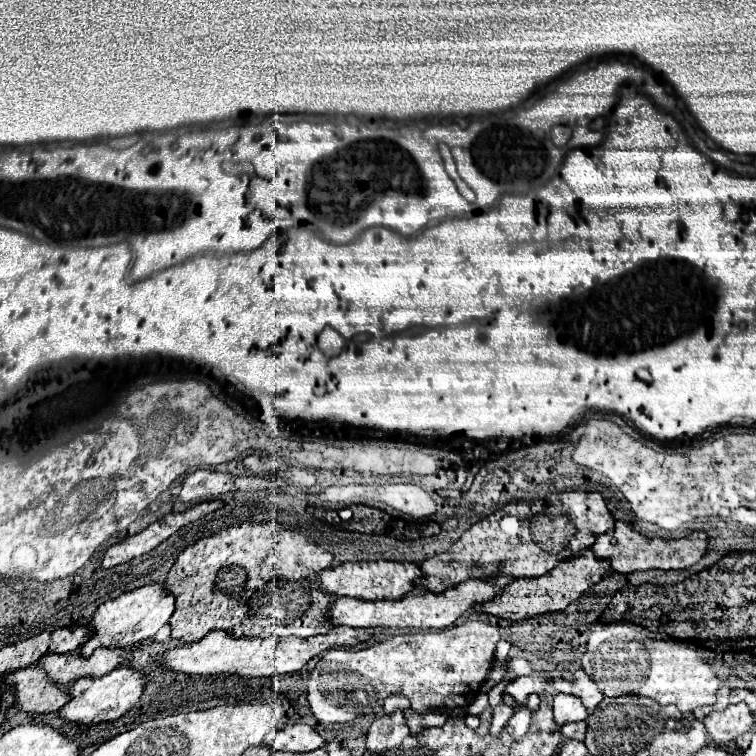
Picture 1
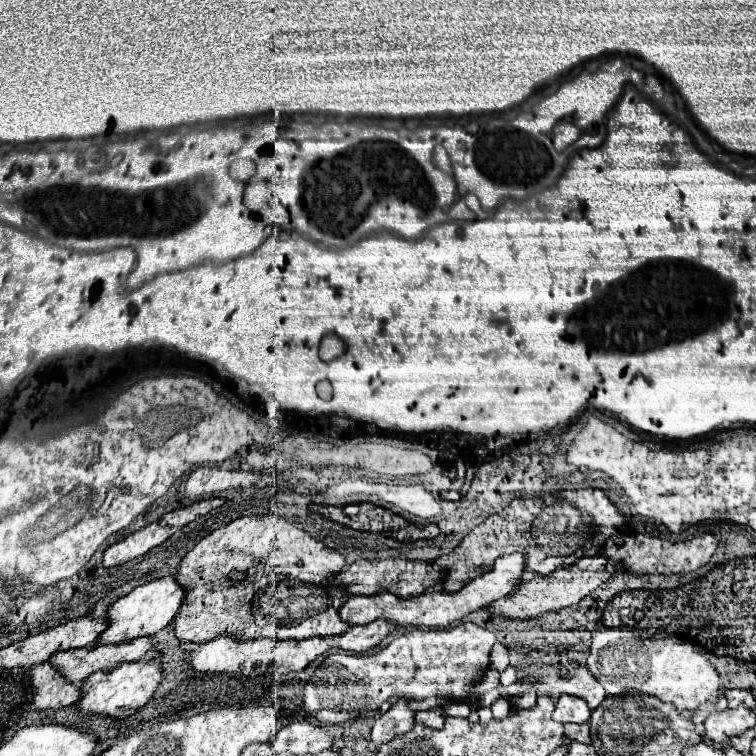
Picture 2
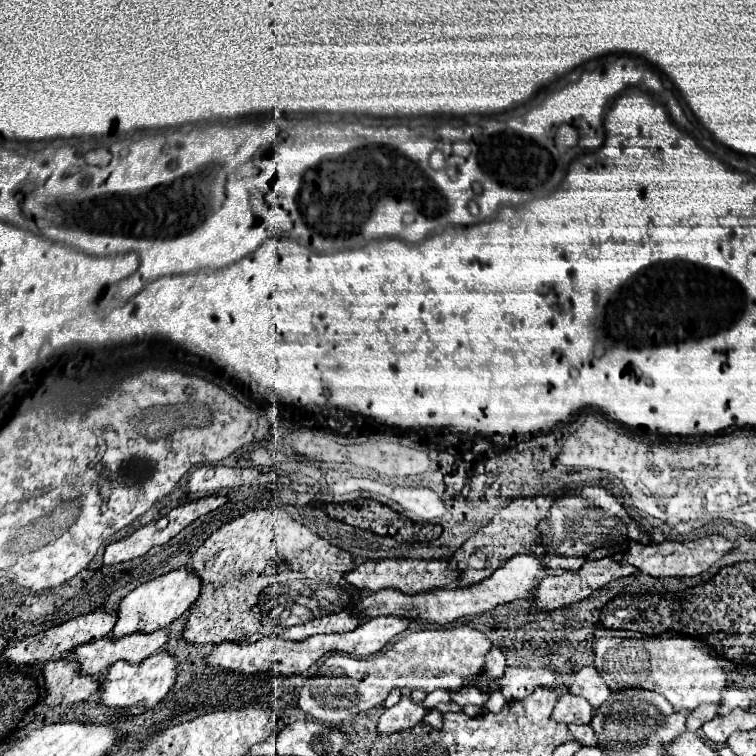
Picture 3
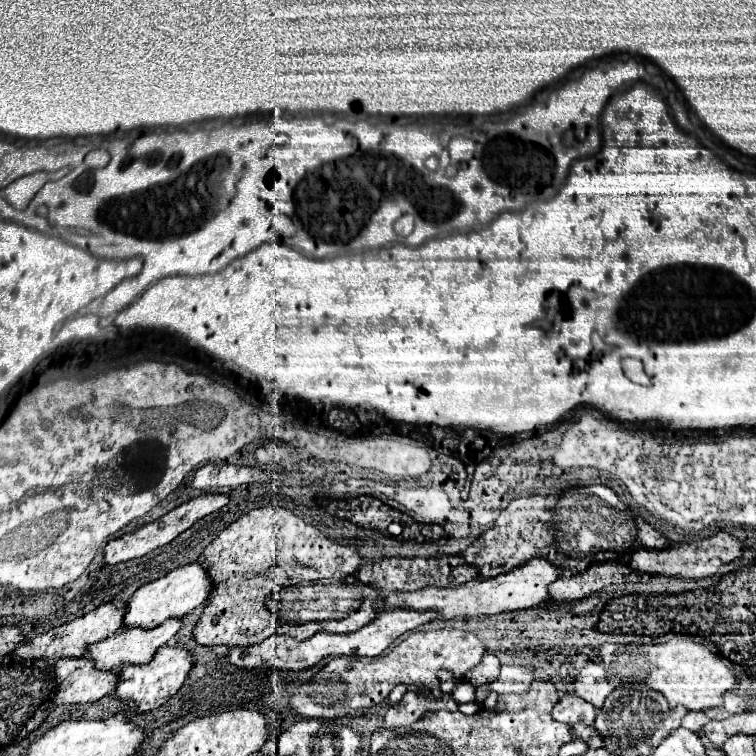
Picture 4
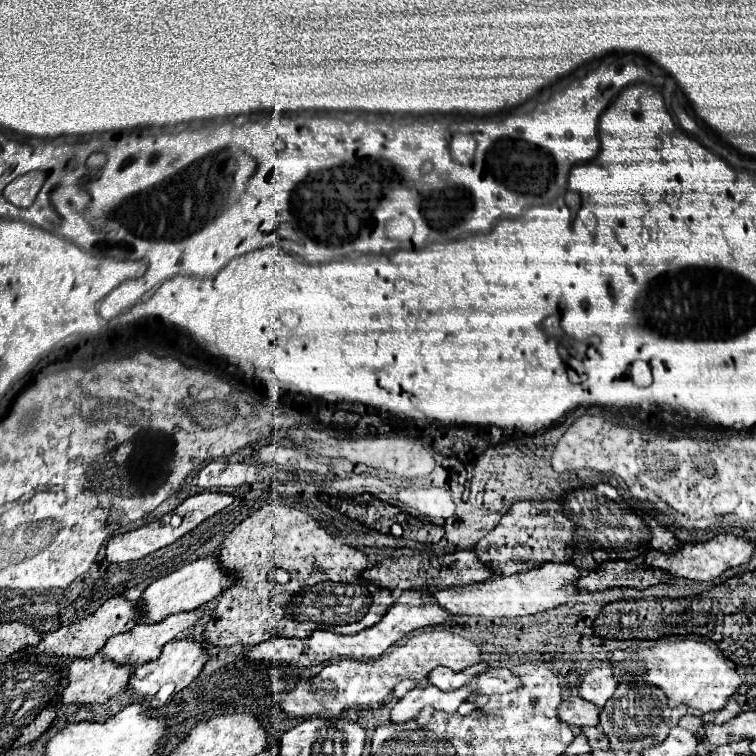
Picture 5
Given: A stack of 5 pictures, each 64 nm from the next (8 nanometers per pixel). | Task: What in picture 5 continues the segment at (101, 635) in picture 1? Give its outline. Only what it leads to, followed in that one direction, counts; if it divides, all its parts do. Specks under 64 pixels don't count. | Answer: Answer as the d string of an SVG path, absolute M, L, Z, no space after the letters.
M206 556L200 558L196 562L190 562L158 580L154 580L138 598L136 610L140 616L140 622L150 622L156 624L160 620L164 620L170 614L178 614L178 612L188 612L188 610L196 610L202 604L214 600L216 596L220 596L220 592L224 588L228 588L236 578L232 574L226 574L218 564L214 556Z

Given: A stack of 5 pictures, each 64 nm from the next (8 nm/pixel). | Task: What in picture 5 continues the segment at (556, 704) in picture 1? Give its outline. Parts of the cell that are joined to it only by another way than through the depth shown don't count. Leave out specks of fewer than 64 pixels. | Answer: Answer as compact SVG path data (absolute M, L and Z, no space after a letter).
M570 698L562 700L558 706L558 718L570 726L596 726L600 710L584 700L584 698Z

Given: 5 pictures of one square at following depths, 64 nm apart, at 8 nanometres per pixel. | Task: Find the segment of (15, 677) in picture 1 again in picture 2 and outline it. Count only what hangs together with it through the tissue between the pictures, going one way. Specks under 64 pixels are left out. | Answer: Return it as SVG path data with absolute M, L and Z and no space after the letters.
M44 662L30 670L30 692L32 692L32 708L34 710L56 710L74 704L80 698L80 688L64 678L60 678L54 668Z

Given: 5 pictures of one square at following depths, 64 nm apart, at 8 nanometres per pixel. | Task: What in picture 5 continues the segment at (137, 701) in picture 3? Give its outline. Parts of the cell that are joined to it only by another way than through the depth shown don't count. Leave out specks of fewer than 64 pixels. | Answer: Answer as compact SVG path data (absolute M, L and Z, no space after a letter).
M174 640L174 642L168 642L162 648L160 658L134 668L134 674L130 676L126 688L132 694L136 694L140 700L146 700L150 708L160 708L162 704L166 704L170 700L172 694L176 694L182 688L186 688L200 674L200 670L202 670L206 660L208 660L208 654L202 648L202 644L196 644L192 640Z

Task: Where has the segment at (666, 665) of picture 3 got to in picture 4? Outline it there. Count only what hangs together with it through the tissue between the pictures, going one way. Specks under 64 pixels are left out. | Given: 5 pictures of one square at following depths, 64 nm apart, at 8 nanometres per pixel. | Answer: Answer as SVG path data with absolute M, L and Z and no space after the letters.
M680 636L664 644L610 644L600 646L600 660L612 688L626 688L632 684L648 686L666 696L668 704L678 704L688 710L706 710L722 706L726 690L734 688L736 674L728 668L728 660L716 652L710 640L698 636Z

